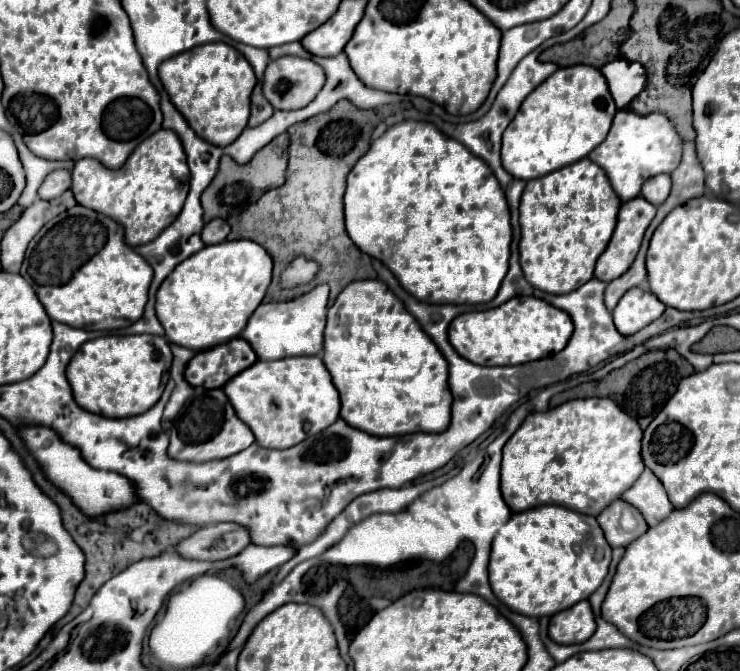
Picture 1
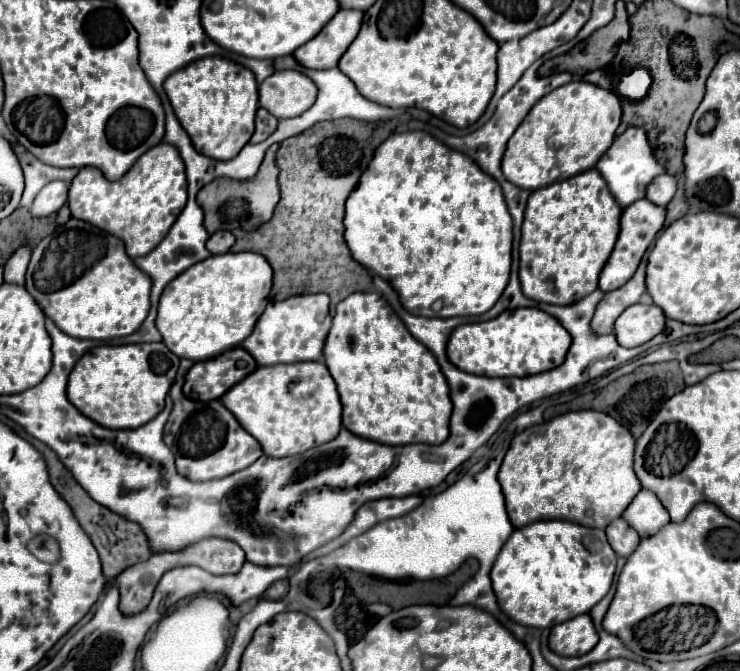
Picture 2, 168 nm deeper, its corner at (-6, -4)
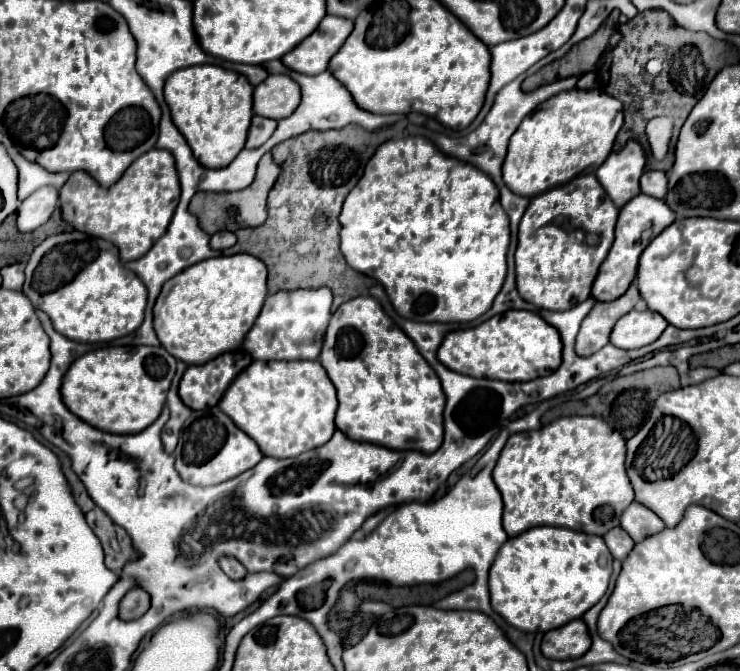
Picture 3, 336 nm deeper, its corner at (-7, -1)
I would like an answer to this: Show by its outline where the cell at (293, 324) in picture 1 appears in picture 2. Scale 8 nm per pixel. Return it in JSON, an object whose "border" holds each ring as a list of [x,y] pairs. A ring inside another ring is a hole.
{"border":[[[302,294],[290,296],[282,302],[270,302],[260,320],[256,322],[250,338],[242,342],[242,348],[246,348],[246,352],[254,356],[258,366],[322,360],[324,340],[332,326],[328,304],[330,298],[326,294]]]}

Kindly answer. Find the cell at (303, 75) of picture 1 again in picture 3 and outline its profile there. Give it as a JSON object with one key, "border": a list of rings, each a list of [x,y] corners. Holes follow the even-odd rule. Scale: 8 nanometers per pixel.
{"border":[[[269,75],[255,87],[253,111],[269,119],[289,117],[301,101],[301,89],[289,75]]]}

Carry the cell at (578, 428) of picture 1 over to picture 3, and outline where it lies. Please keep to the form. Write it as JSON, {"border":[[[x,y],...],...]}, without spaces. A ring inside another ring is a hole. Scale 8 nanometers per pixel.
{"border":[[[559,417],[541,429],[511,435],[493,469],[495,485],[505,503],[503,527],[507,535],[515,537],[537,525],[567,527],[593,535],[605,535],[609,529],[617,527],[621,513],[635,499],[625,469],[625,455],[625,437],[601,417]]]}

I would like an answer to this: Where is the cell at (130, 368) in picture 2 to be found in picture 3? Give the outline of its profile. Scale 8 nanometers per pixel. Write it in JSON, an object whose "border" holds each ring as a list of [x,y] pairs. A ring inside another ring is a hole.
{"border":[[[109,345],[79,357],[63,377],[65,405],[89,425],[107,433],[137,433],[149,427],[165,405],[167,389],[175,375],[177,359],[159,347]]]}

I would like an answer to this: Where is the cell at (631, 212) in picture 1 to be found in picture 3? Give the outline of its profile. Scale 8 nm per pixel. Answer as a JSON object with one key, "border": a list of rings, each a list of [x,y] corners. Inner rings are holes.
{"border":[[[643,193],[633,197],[627,205],[623,205],[619,209],[619,219],[617,219],[617,227],[615,227],[615,243],[599,269],[591,295],[597,301],[611,301],[611,299],[621,297],[637,275],[637,265],[639,265],[639,257],[641,257],[643,249],[653,241],[655,235],[659,235],[673,221],[675,221],[675,213],[671,213],[671,209],[667,209],[665,201],[647,197]]]}

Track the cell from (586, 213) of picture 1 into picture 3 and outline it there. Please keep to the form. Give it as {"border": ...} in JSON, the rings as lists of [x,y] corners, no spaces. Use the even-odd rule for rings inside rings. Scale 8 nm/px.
{"border":[[[591,173],[579,175],[567,181],[565,185],[549,189],[547,193],[535,195],[519,225],[519,243],[515,251],[519,295],[537,307],[553,309],[553,311],[565,311],[585,301],[591,295],[591,287],[597,277],[597,271],[605,261],[607,251],[613,245],[613,229],[615,229],[617,213],[619,209],[607,197],[597,177]]]}

